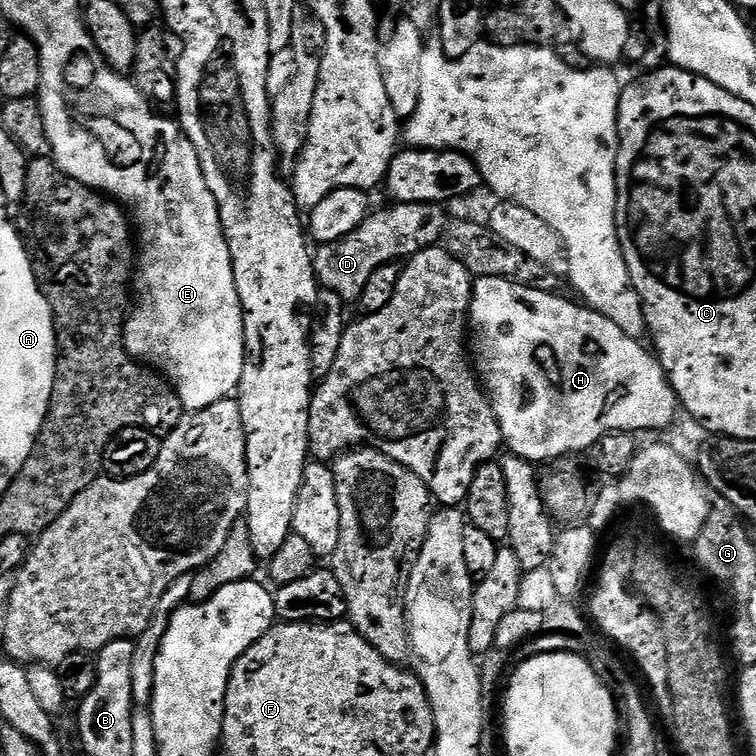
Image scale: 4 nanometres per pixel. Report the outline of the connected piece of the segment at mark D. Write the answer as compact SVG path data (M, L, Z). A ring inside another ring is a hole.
M393 203L391 207L384 208L381 212L373 211L354 231L346 234L346 238L342 238L338 242L321 244L315 249L316 279L327 291L338 294L346 302L359 301L366 281L369 280L370 274L374 274L374 270L378 270L378 266L411 258L422 250L437 247L445 239L450 223L450 216L444 213L445 205Z

